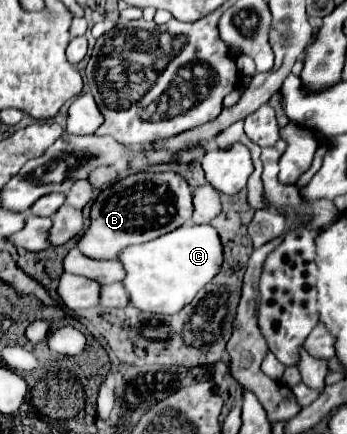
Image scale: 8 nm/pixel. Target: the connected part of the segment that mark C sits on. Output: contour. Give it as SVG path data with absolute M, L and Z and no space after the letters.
M184 225L154 241L124 249L118 259L122 259L124 269L128 271L124 287L130 293L130 301L148 313L174 315L184 309L214 275L220 273L224 261L222 255L224 249L220 235L212 225Z

